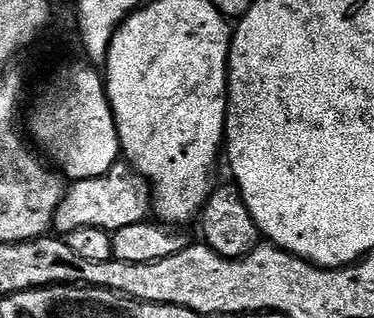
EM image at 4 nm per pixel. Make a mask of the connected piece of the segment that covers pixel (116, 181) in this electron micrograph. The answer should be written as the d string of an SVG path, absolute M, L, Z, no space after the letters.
M118 161L102 177L77 179L65 190L64 199L56 210L54 227L64 237L74 229L83 227L102 229L111 233L126 225L143 223L149 215L149 184L127 162Z

